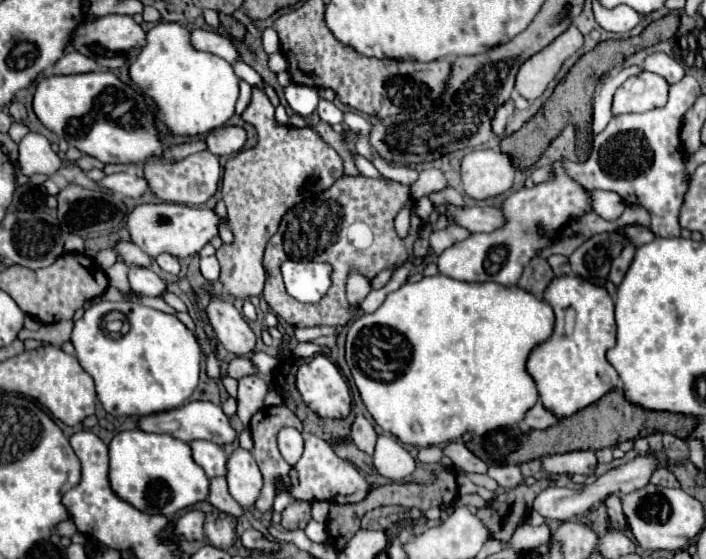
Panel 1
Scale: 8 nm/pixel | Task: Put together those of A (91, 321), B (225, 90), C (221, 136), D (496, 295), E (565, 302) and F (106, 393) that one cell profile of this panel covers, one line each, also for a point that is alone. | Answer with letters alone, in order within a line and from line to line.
A F
B
C
D
E

